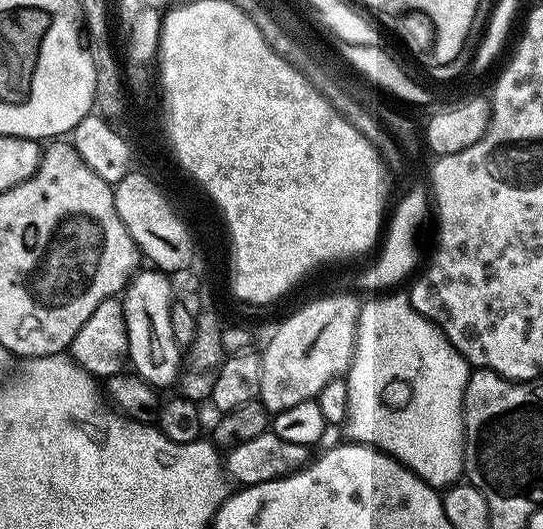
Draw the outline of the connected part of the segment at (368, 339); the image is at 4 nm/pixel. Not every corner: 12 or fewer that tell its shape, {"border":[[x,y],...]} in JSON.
{"border":[[405,292],[361,302],[350,443],[465,472],[471,367]]}

